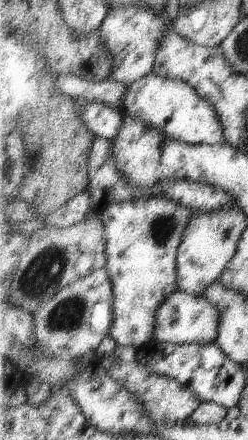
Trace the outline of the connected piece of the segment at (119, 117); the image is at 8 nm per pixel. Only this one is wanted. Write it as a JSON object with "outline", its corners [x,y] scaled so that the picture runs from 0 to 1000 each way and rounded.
{"outline":[[[359,234],[335,236],[335,277],[375,295],[387,307],[440,318],[472,316],[496,284],[504,284],[508,259],[492,248],[464,248],[427,234]]]}

